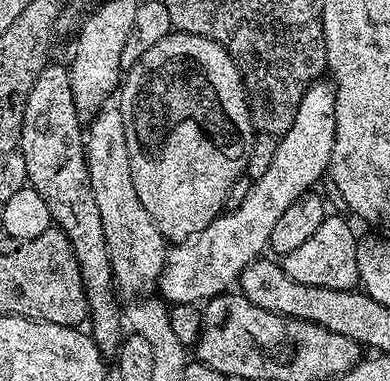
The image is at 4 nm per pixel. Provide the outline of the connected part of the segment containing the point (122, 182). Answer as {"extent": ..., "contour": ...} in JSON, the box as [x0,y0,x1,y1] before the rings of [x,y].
{"extent":[84,106,166,295],"contour":[[[105,106],[103,109],[97,110],[95,114],[91,116],[92,124],[87,124],[86,134],[84,135],[84,158],[88,161],[88,176],[90,177],[90,189],[94,193],[94,205],[98,205],[98,217],[102,217],[102,229],[104,230],[104,236],[106,237],[106,245],[108,246],[108,252],[110,253],[110,261],[112,262],[112,277],[113,280],[121,292],[124,291],[128,295],[136,295],[142,291],[148,291],[157,286],[158,278],[161,268],[164,267],[164,256],[166,254],[166,240],[160,231],[156,227],[156,223],[150,217],[150,213],[146,213],[146,209],[140,201],[138,201],[138,195],[134,193],[133,181],[130,177],[130,169],[128,168],[128,154],[126,153],[126,133],[122,129],[122,117],[119,110],[115,106]]]}

